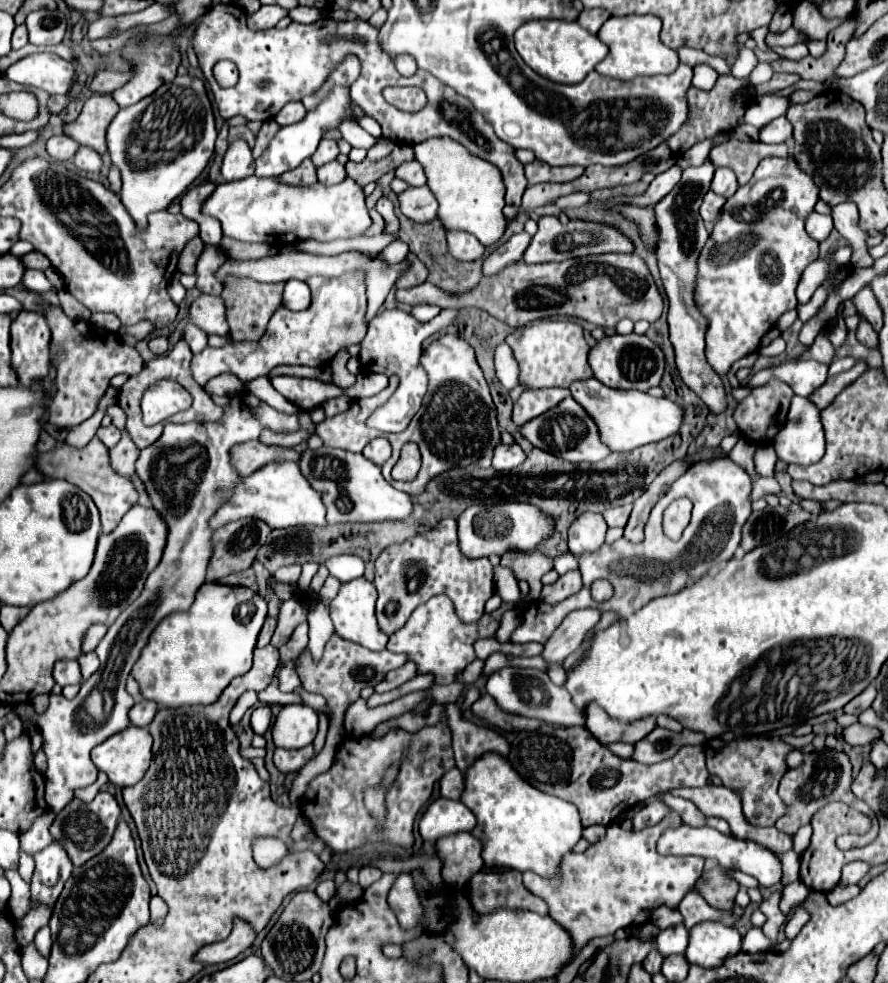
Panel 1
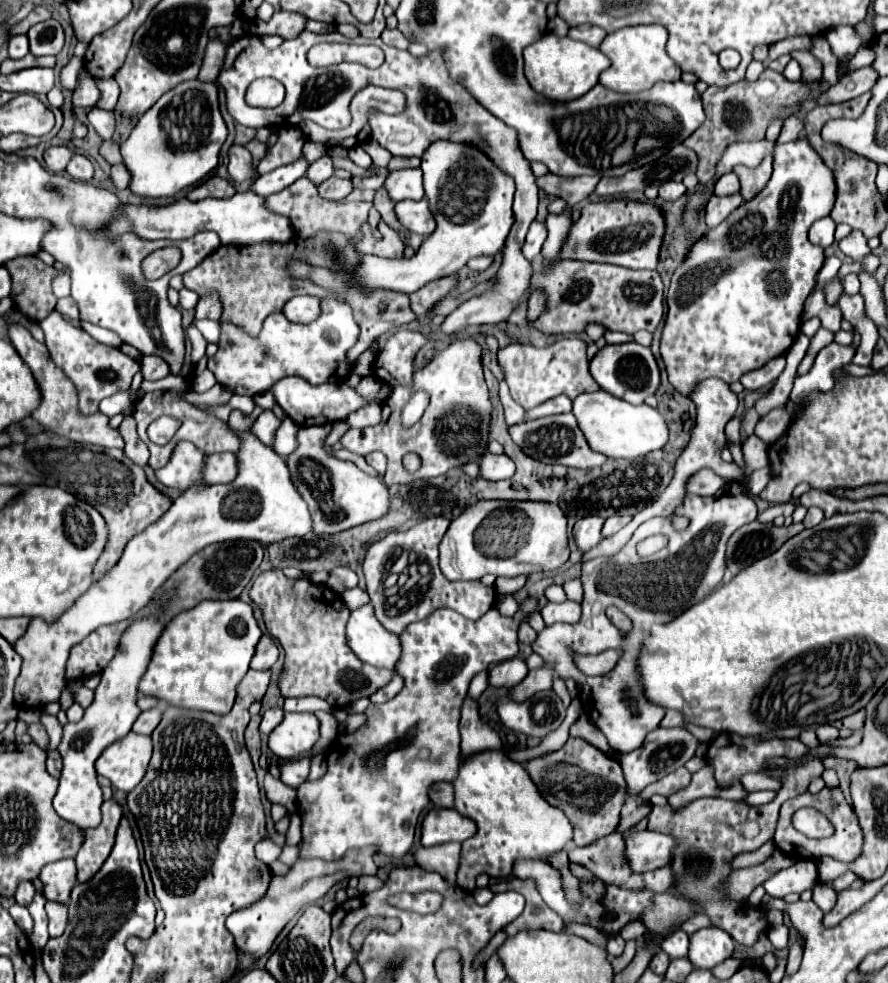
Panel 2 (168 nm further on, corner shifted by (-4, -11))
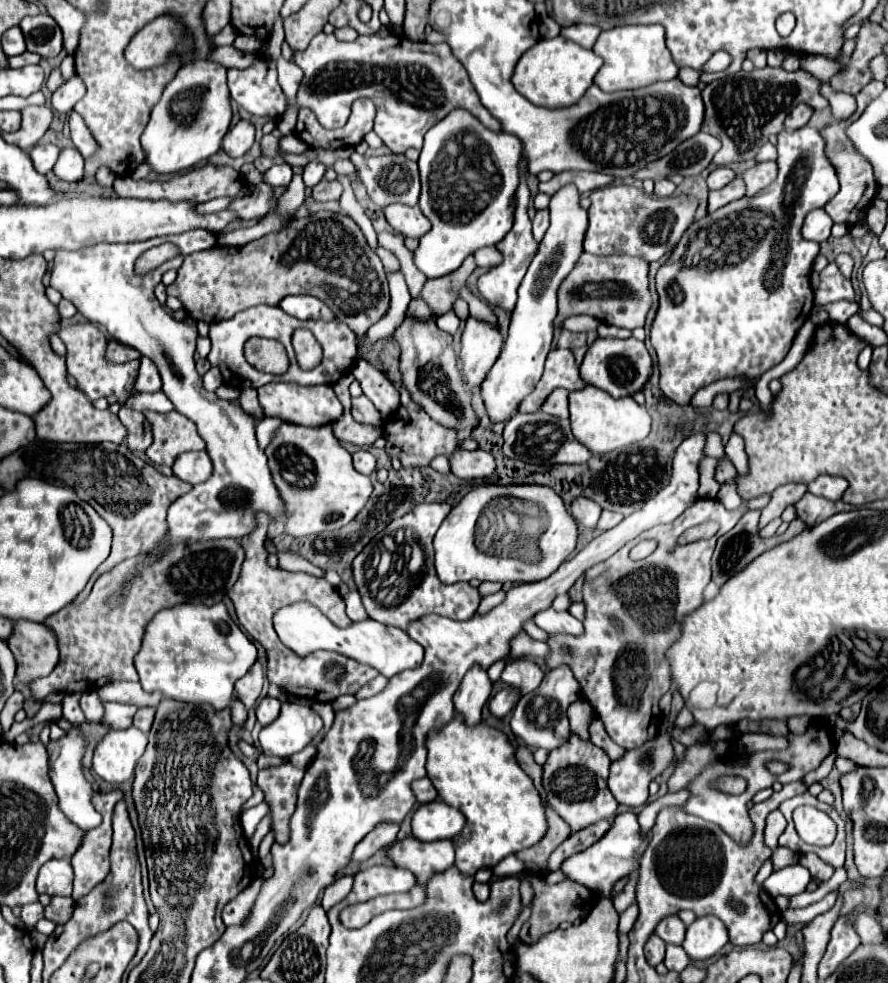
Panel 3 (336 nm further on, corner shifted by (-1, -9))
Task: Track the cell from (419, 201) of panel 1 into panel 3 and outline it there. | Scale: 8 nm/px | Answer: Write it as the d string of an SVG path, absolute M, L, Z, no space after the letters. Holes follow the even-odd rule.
M389 204L385 208L385 218L395 232L403 236L411 236L411 238L421 238L431 228L429 220L423 216L419 206Z

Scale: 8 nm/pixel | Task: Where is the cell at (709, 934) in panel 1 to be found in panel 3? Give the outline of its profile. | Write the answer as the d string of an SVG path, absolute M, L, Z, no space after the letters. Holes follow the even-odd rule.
M705 916L687 926L683 950L691 960L707 960L715 956L727 942L729 936L725 924L715 916Z

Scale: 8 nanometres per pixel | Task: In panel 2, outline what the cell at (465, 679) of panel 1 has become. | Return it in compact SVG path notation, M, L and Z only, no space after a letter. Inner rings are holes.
M512 658L508 662L500 662L500 666L490 668L490 686L496 688L512 688L520 684L528 674L528 666L520 658Z

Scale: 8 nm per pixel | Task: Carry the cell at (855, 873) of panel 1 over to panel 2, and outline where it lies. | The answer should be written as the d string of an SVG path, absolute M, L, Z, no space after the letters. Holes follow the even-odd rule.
M844 872L842 876L838 876L836 880L830 882L830 886L836 890L836 892L842 892L846 888L850 888L850 884L856 880L856 874L854 872Z

